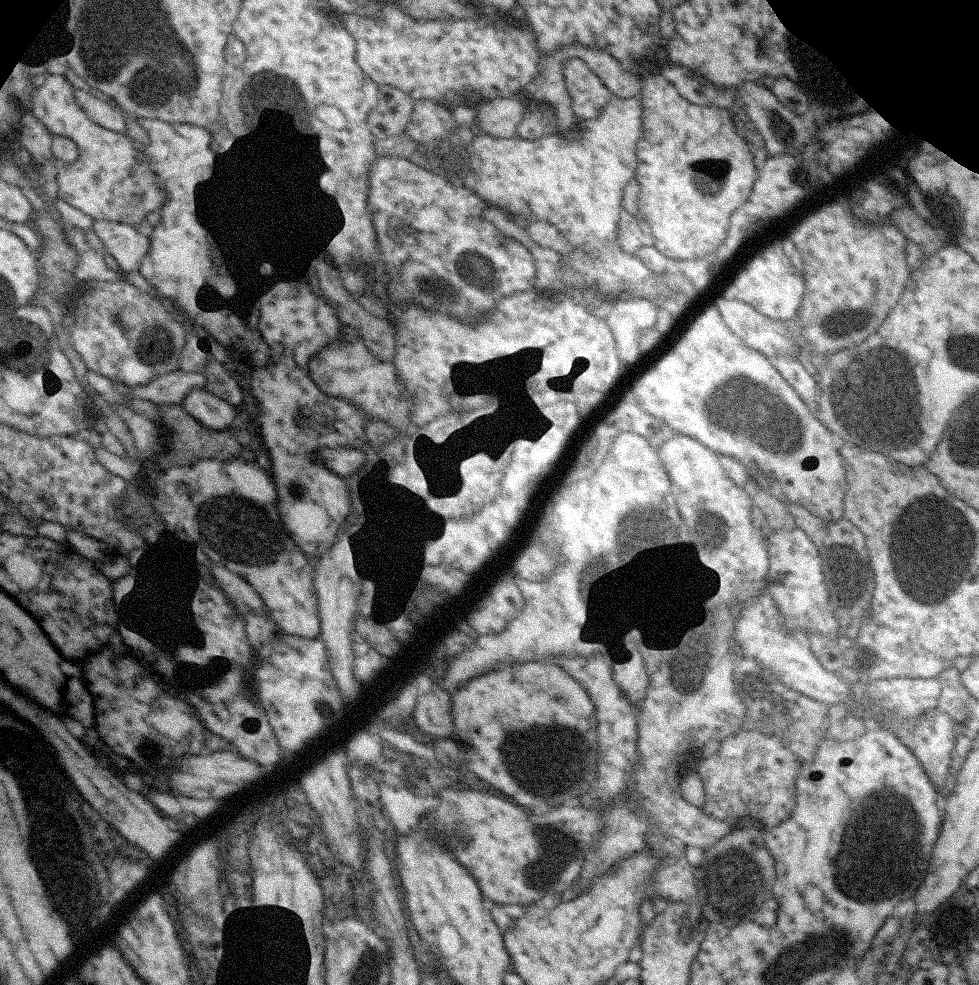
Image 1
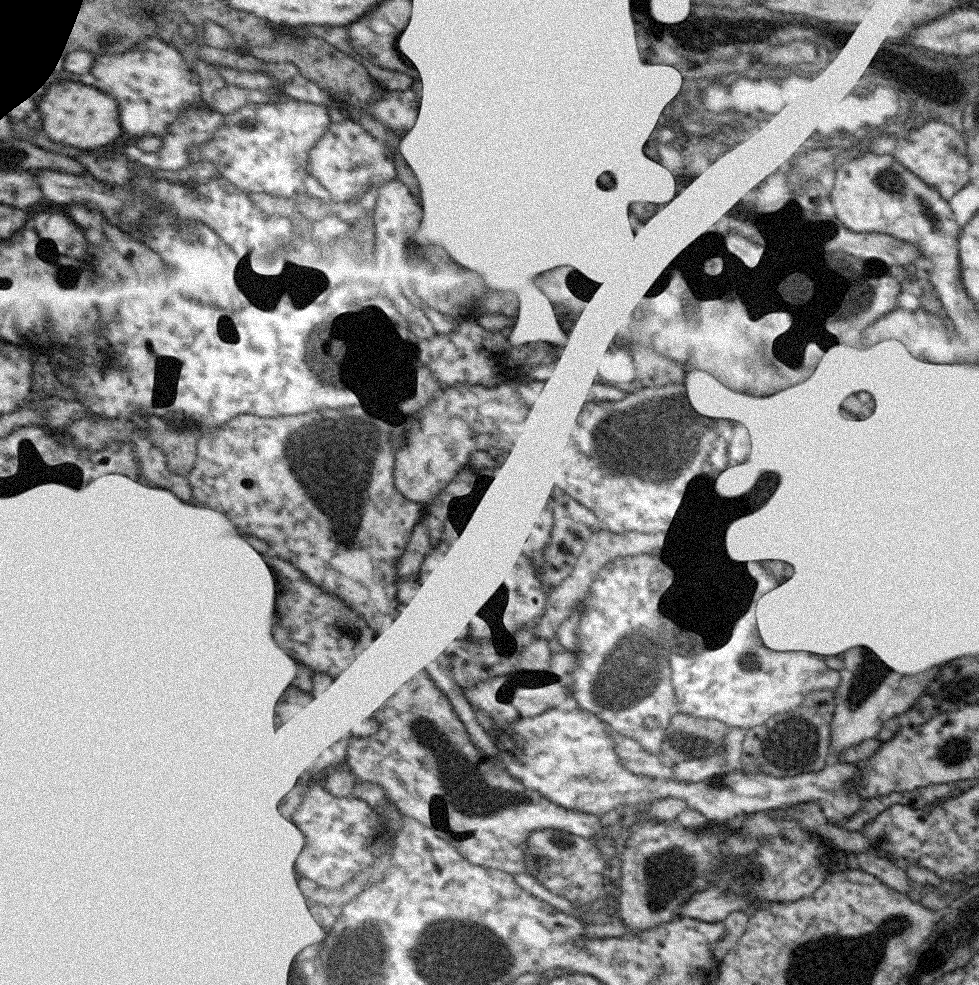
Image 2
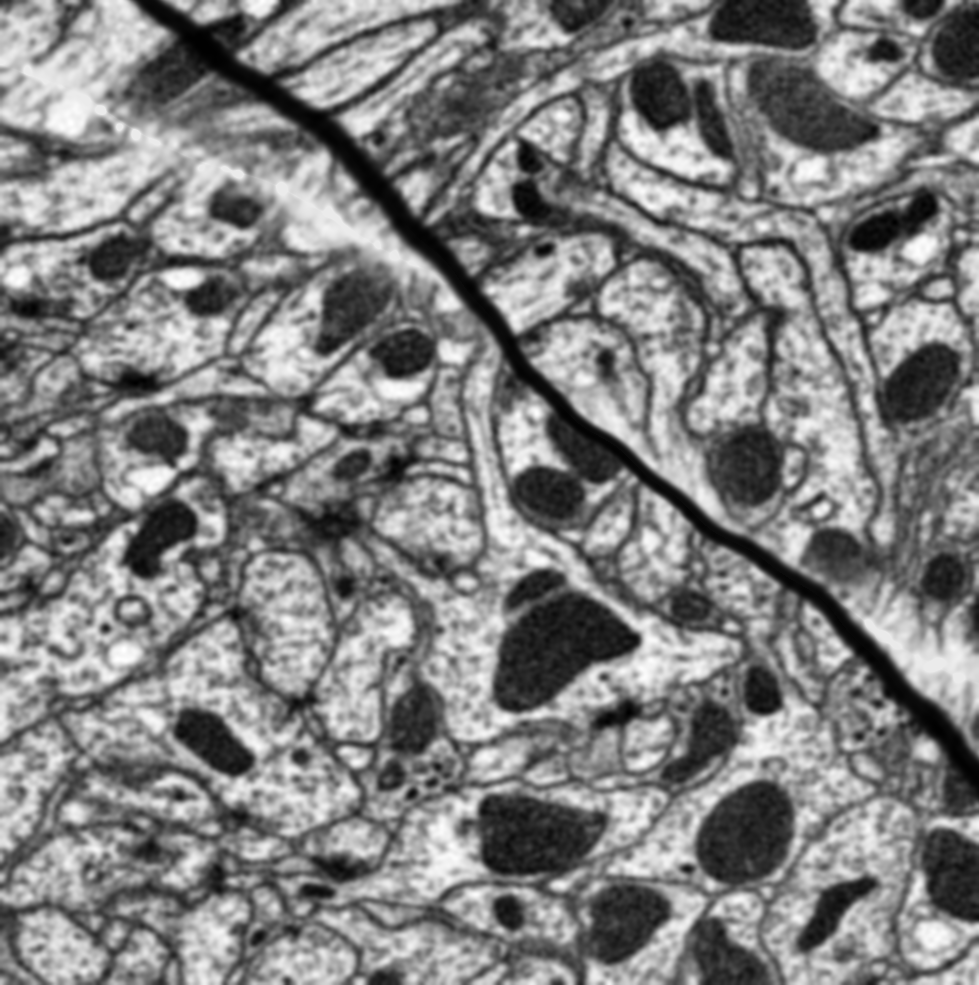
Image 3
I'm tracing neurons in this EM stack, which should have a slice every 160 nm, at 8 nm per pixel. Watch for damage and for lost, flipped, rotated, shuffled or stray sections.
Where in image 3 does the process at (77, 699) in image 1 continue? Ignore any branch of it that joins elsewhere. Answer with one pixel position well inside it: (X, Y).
(149, 203)

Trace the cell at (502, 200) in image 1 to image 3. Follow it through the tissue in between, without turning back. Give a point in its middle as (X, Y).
(208, 936)

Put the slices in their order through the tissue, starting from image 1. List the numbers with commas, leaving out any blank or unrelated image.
1, 3, 2

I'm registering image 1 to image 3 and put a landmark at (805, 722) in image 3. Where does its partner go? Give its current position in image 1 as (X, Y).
(907, 664)

